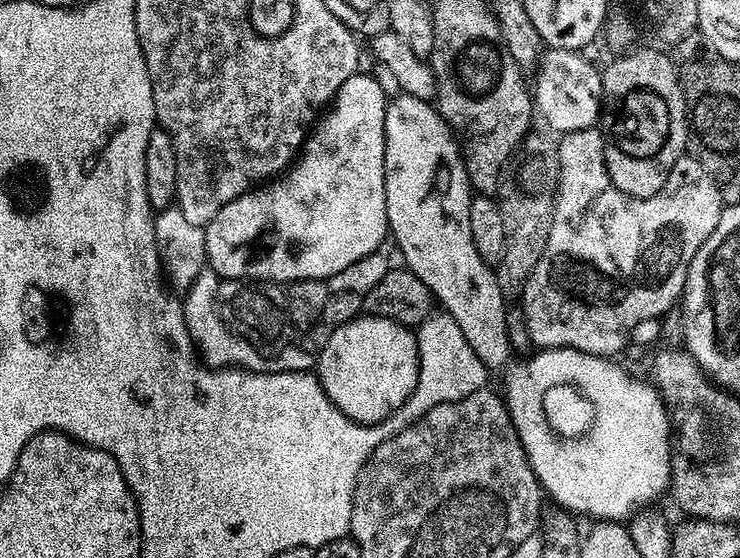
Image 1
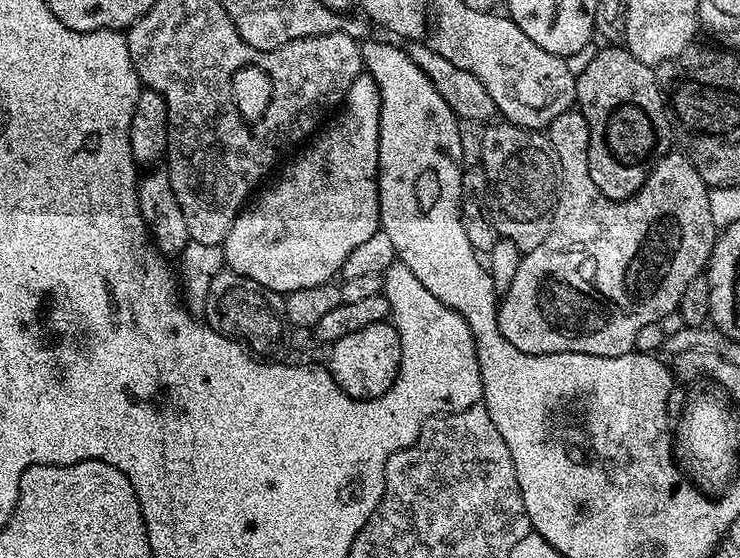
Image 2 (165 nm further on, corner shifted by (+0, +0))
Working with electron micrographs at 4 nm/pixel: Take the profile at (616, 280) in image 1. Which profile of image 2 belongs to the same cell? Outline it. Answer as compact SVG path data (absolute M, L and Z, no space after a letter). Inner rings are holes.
M579 110L558 114L546 135L558 161L558 191L552 229L534 250L523 253L514 282L498 300L502 338L526 354L594 354L621 356L636 347L642 326L659 324L680 306L686 286L705 271L718 229L710 214L709 187L683 151L669 150L652 165L646 182L629 200L611 200L594 186L588 165L590 126Z

